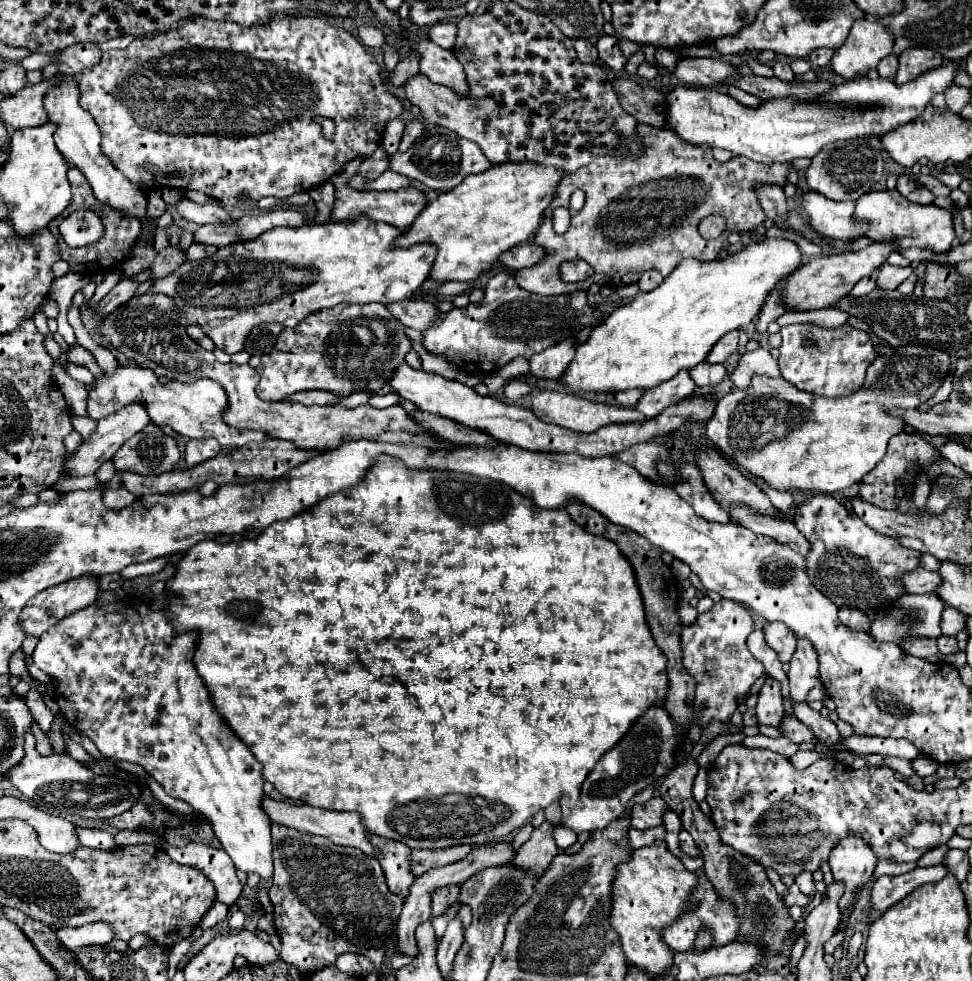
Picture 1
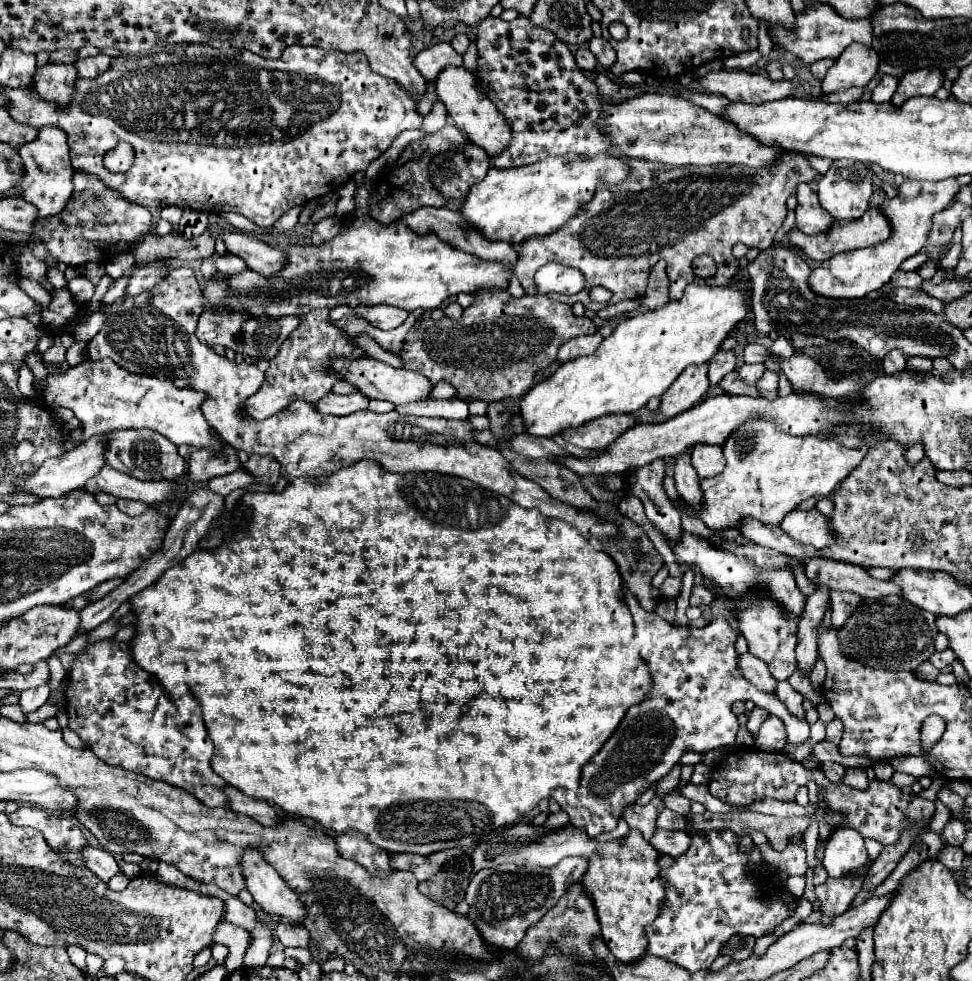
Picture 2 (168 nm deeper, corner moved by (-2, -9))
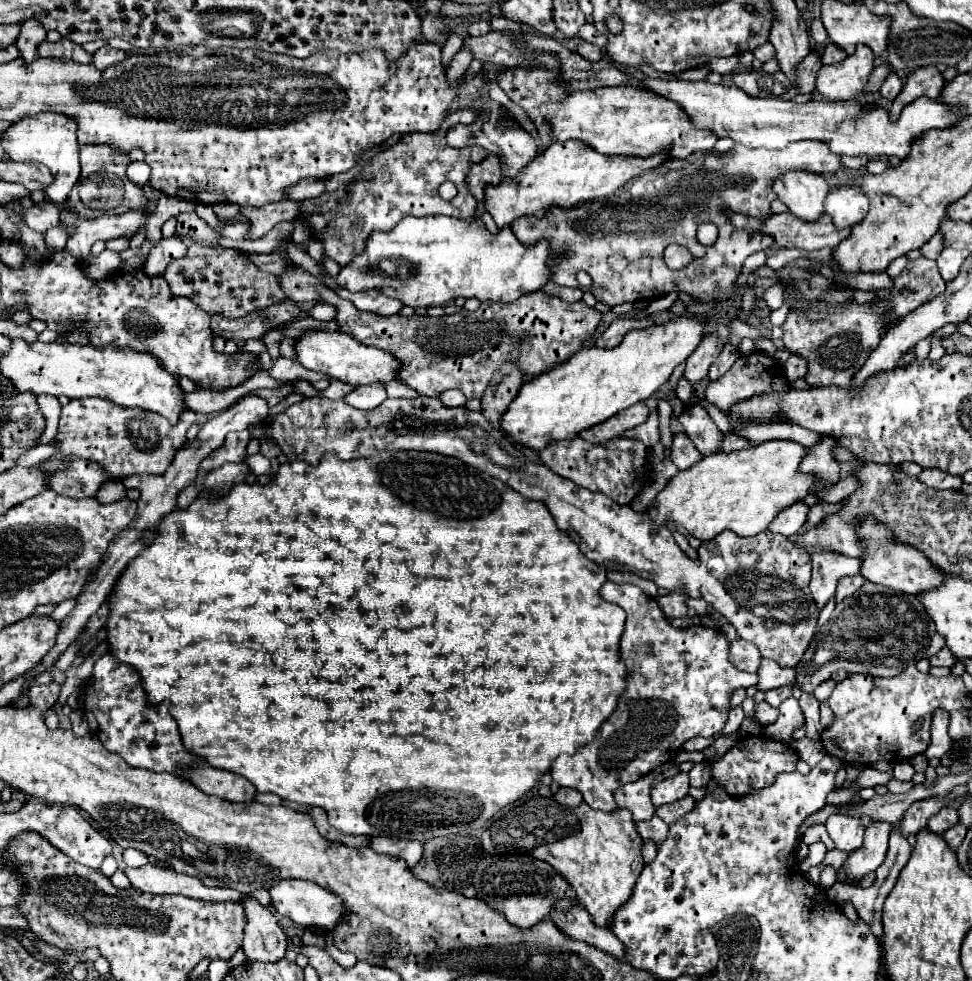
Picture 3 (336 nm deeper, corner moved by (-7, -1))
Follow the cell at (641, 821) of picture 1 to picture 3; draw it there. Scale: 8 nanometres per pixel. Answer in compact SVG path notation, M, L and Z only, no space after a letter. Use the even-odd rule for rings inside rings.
M638 778L638 782L630 782L618 790L614 790L614 800L618 808L626 808L632 812L634 820L650 820L654 816L654 804L650 800L652 778Z

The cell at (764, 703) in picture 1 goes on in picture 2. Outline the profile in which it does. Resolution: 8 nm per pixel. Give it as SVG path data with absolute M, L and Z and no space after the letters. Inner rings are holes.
M741 654L741 656L739 656L739 670L741 670L743 676L749 678L749 682L751 682L753 686L757 686L761 692L765 692L765 694L775 694L777 680L769 674L765 662L761 662L759 658L755 658L753 654Z

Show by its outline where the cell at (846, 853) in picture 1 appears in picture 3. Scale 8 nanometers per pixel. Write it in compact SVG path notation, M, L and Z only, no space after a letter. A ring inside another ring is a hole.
M832 814L826 820L826 830L828 836L834 840L836 848L842 852L852 852L858 846L862 846L864 840L864 824L860 822L860 818L850 816L850 814Z

